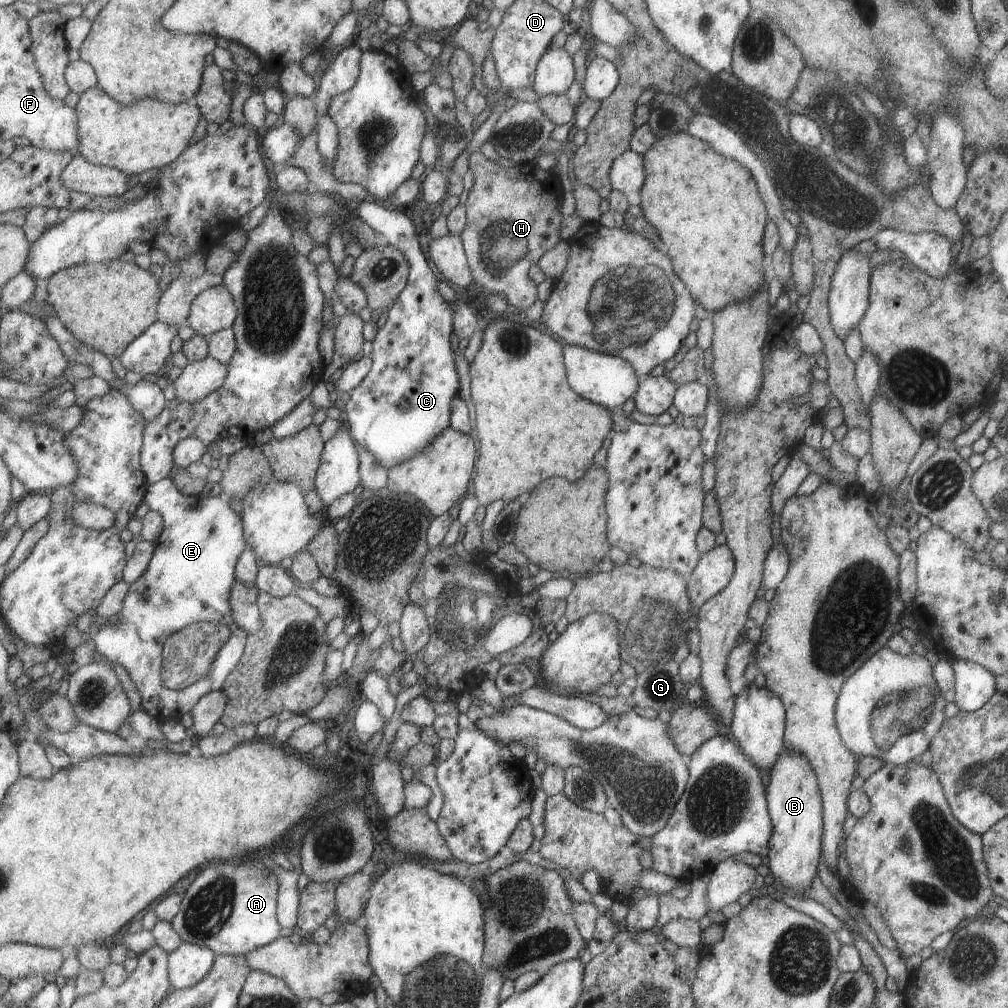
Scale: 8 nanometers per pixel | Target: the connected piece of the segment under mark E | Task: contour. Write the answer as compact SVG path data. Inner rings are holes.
M169 477L156 485L150 485L145 502L151 511L143 519L144 527L141 535L143 540L157 544L154 559L146 574L131 585L122 611L105 621L94 641L98 652L110 662L124 666L143 696L143 706L148 711L163 716L164 718L160 720L164 722L168 719L181 719L184 714L192 713L202 698L212 692L223 690L232 672L242 663L251 633L236 624L239 620L235 617L232 598L235 585L239 582L237 567L240 558L249 548L249 543L243 517L232 508L232 504L224 494L214 498L191 496L179 490L173 478ZM202 621L216 621L234 626L233 638L228 644L230 650L226 656L222 652L220 658L220 678L216 680L206 677L196 685L190 686L188 690L171 690L163 680L164 646L175 633Z

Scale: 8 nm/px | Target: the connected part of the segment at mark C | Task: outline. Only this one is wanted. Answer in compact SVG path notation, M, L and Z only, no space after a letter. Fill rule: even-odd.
M379 200L376 203L365 201L358 205L357 209L361 218L365 222L368 222L378 233L382 234L388 243L399 247L409 257L412 264L411 282L409 283L408 289L404 290L404 293L400 296L399 302L389 310L386 317L383 319L376 341L373 342L374 352L372 357L375 361L374 369L370 372L368 378L352 392L351 400L348 404L343 406L348 414L349 421L347 426L350 427L355 442L363 445L367 450L370 450L385 468L392 470L407 461L413 460L420 454L423 454L425 449L428 449L428 446L431 446L445 431L453 427L453 403L460 395L460 390L462 390L462 380L460 380L460 374L458 374L458 364L456 364L456 356L454 356L454 348L452 348L452 346L454 346L454 344L452 344L452 334L456 333L455 308L453 303L448 302L448 300L442 296L442 292L440 292L438 276L436 276L436 272L432 270L432 266L430 266L428 258L426 258L426 252L422 250L420 234L418 234L418 228L416 228L414 220L412 220L408 214L404 214L404 212L391 207L387 203L380 202Z

